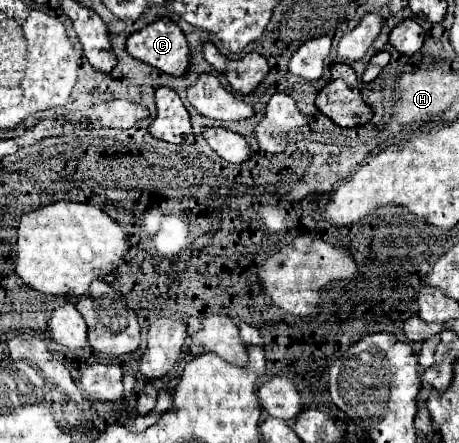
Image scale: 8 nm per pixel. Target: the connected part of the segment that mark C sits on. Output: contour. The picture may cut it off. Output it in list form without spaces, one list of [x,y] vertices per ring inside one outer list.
[[[160,18],[140,32],[128,36],[126,48],[134,58],[158,68],[160,72],[172,76],[188,74],[190,48],[178,24],[174,24],[170,18]]]

